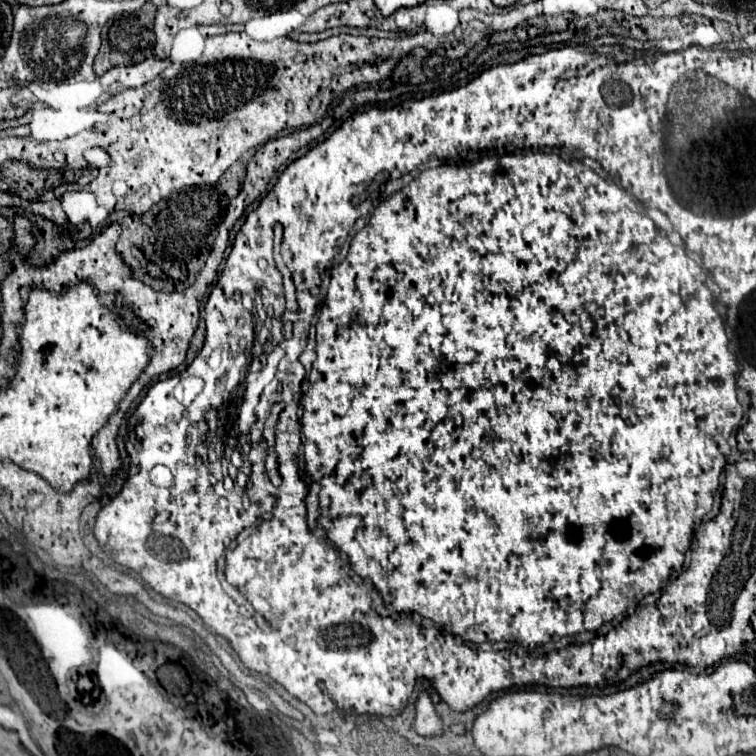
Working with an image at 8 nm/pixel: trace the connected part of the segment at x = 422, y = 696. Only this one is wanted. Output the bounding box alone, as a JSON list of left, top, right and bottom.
[415,691,441,735]

